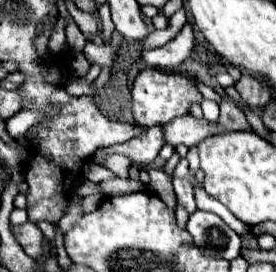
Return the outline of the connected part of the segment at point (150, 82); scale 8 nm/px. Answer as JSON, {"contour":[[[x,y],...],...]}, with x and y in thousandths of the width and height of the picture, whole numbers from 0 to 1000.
{"contour":[[[518,246],[504,261],[504,276],[489,283],[475,349],[482,349],[482,430],[504,460],[525,460],[525,467],[591,460],[634,430],[678,423],[685,393],[699,379],[736,371],[728,342],[699,313],[699,283],[685,283],[670,268],[598,268],[562,246]]]}

